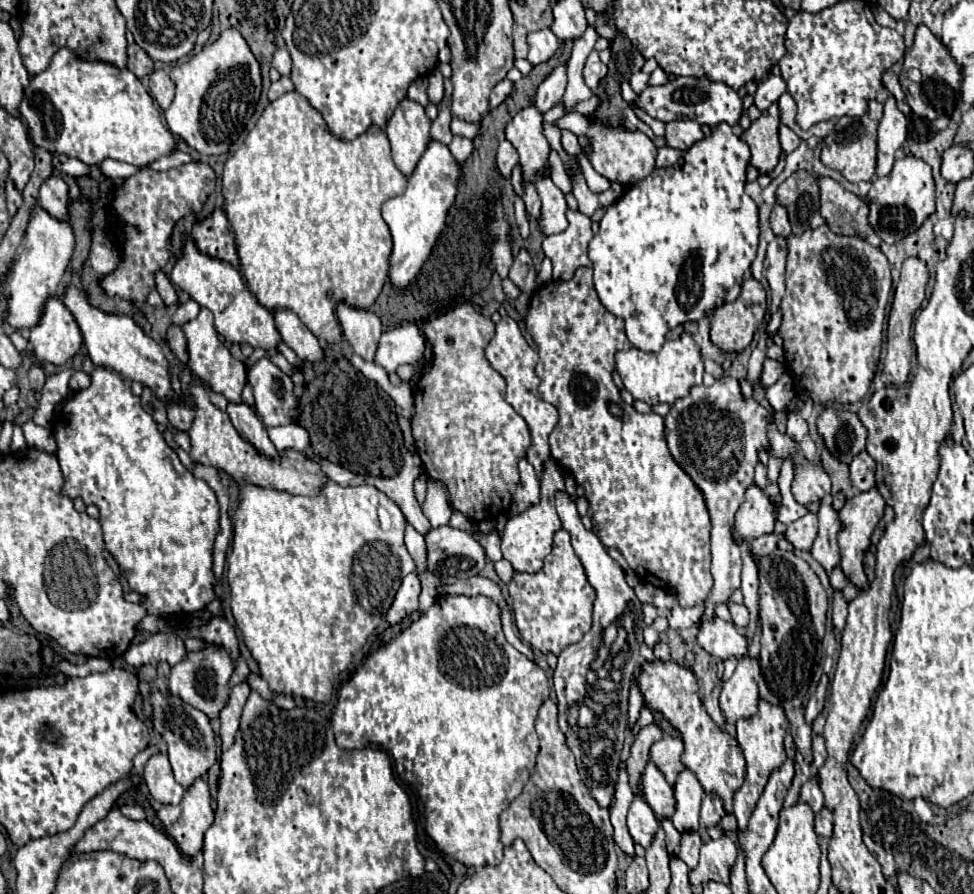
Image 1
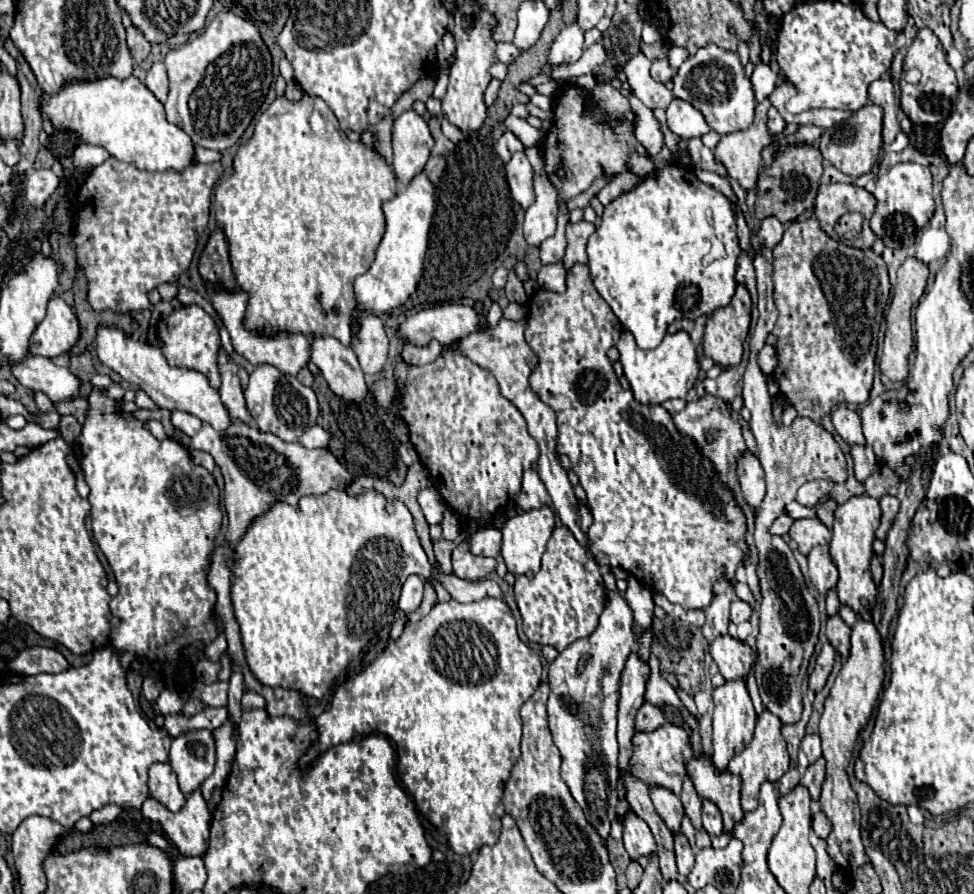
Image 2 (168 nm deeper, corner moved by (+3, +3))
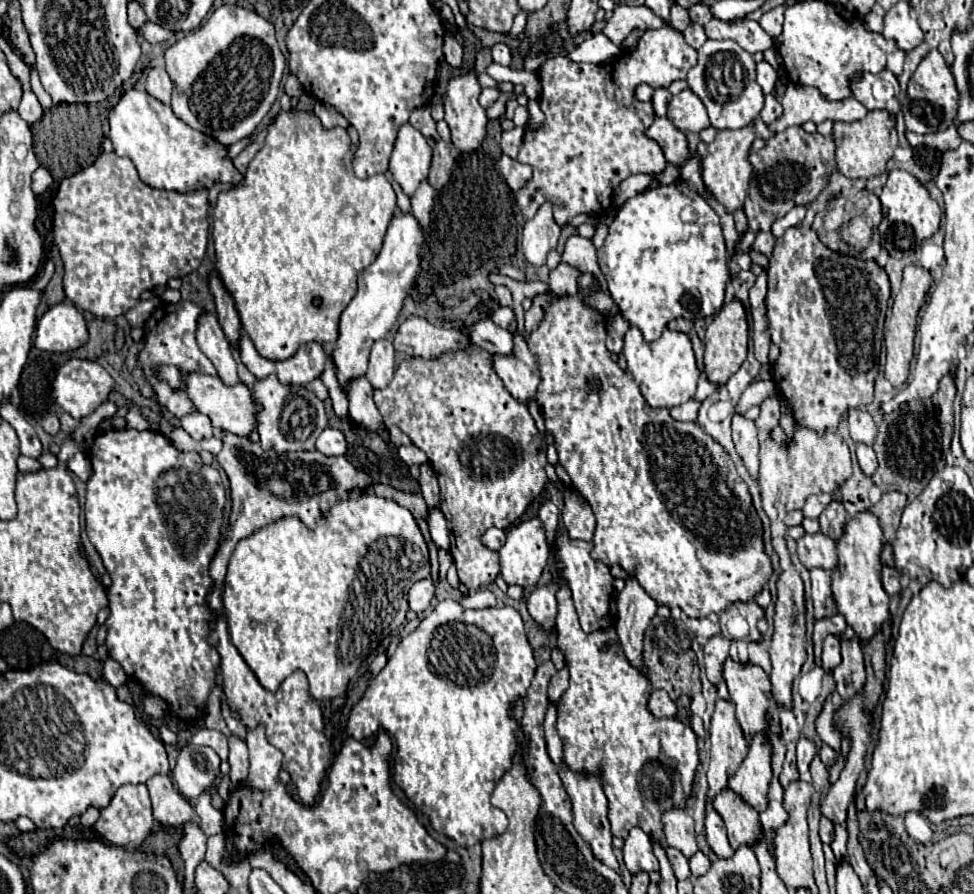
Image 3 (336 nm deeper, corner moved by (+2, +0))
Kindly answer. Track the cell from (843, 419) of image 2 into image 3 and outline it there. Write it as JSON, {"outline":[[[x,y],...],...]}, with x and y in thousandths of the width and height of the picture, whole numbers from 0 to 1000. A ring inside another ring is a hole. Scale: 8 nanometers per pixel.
{"outline":[[[873,457],[871,460],[871,478],[873,478],[873,489],[877,496],[895,498],[899,491],[899,484],[901,484],[897,469],[887,457]]]}

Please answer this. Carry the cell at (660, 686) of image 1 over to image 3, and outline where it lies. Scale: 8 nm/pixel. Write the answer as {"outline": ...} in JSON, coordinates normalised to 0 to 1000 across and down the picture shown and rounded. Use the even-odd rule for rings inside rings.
{"outline":[[[747,880],[741,883],[733,894],[731,903],[739,909],[747,927],[747,941],[752,950],[758,945],[774,945],[782,932],[778,909]]]}

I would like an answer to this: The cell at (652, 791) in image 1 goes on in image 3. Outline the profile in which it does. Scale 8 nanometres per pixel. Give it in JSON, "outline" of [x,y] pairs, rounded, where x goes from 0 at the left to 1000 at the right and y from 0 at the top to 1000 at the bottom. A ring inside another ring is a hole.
{"outline":[[[704,905],[682,907],[680,923],[682,923],[684,943],[688,947],[694,947],[704,959],[710,959],[717,952],[715,932],[713,932],[713,916],[710,916],[710,912],[706,912]]]}

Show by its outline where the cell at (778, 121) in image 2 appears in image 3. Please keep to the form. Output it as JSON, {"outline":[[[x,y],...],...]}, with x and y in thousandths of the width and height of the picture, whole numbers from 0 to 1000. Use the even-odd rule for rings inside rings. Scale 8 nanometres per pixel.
{"outline":[[[786,106],[786,115],[784,115],[784,122],[780,124],[780,133],[791,140],[793,135],[797,135],[799,131],[803,129],[803,117],[799,115],[799,111],[795,106]]]}

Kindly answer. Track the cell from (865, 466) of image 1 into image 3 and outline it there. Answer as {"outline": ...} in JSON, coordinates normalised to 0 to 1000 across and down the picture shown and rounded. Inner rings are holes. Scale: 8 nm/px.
{"outline":[[[881,498],[881,502],[879,502],[879,511],[881,511],[881,518],[883,518],[885,529],[891,531],[891,534],[895,534],[895,529],[897,529],[899,522],[901,522],[897,502],[891,500],[891,498]]]}

